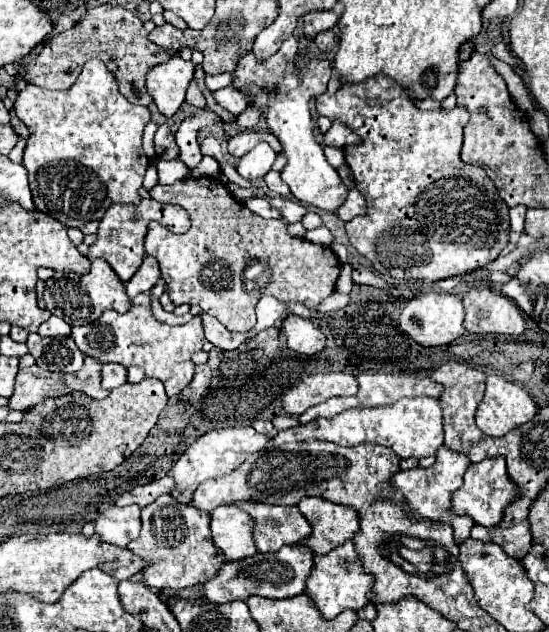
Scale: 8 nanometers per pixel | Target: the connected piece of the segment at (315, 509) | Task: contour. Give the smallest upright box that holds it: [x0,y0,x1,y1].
[298,496,360,554]

